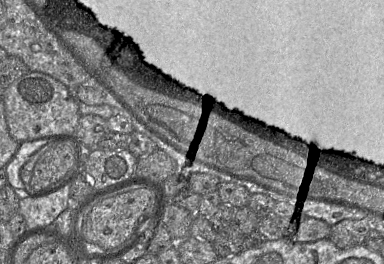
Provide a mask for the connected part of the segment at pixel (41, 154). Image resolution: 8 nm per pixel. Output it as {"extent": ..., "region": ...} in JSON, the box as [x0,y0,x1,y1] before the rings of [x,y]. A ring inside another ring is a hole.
{"extent":[21,142,76,195],"region":[[[68,142],[38,150],[21,170],[25,188],[35,195],[56,190],[73,173],[76,158],[75,148]]]}

